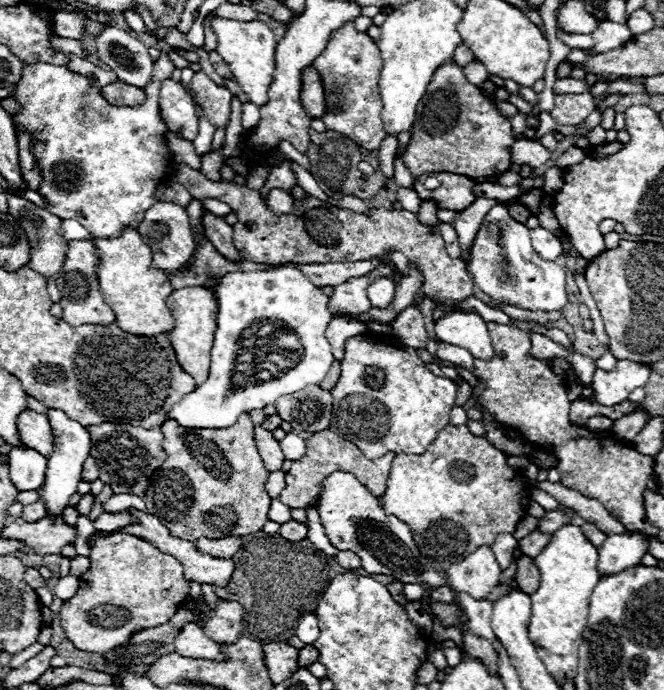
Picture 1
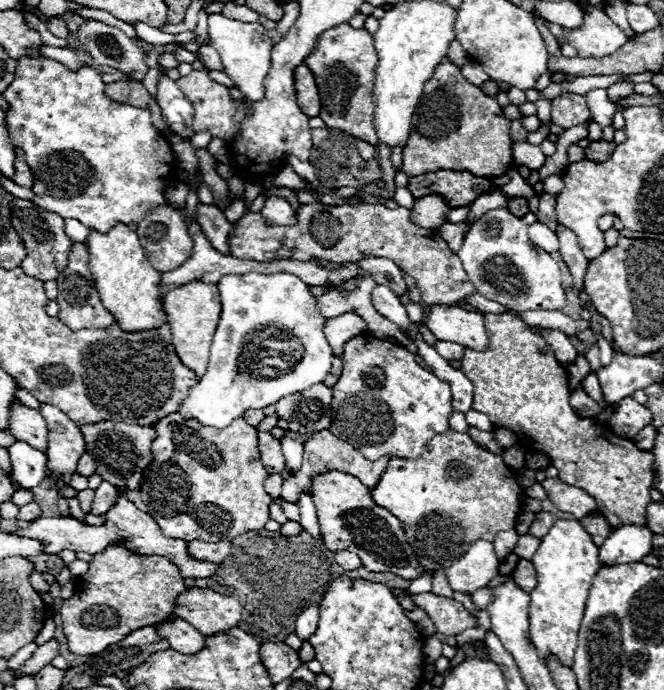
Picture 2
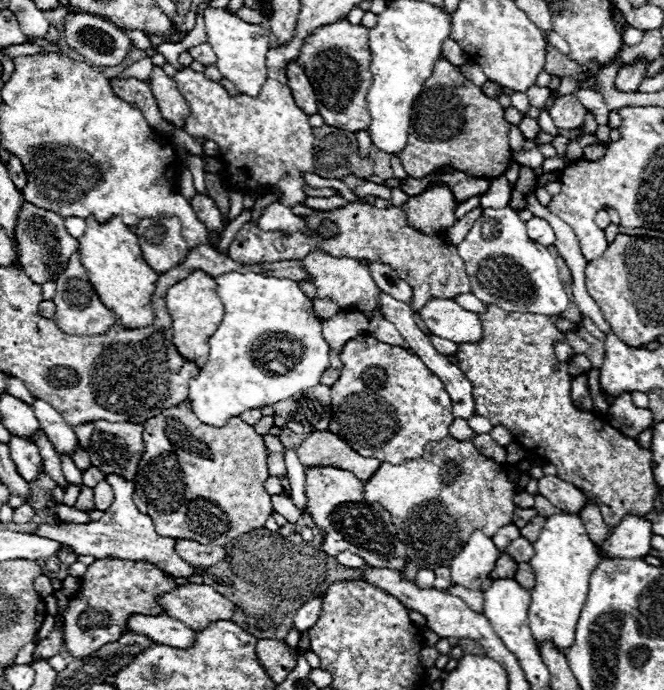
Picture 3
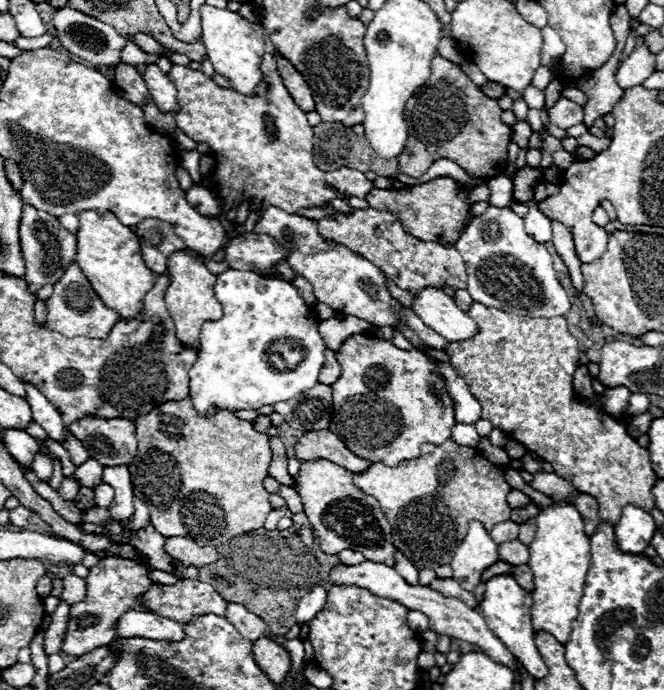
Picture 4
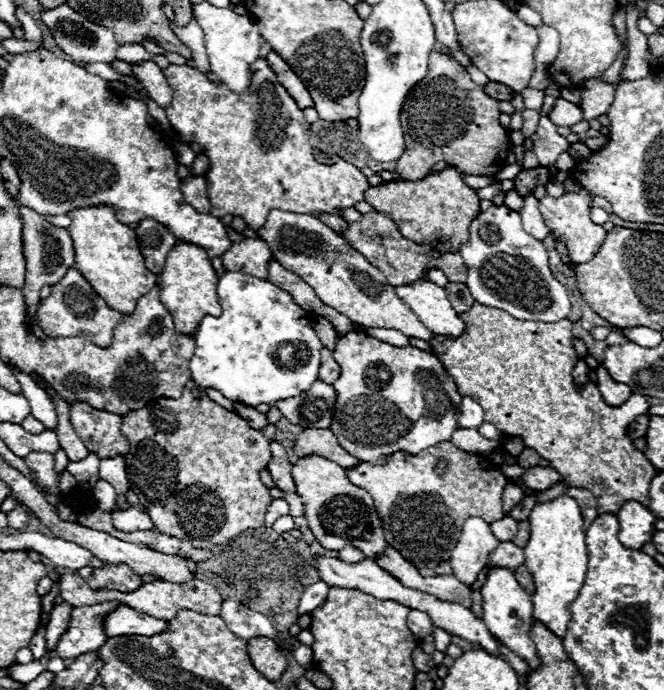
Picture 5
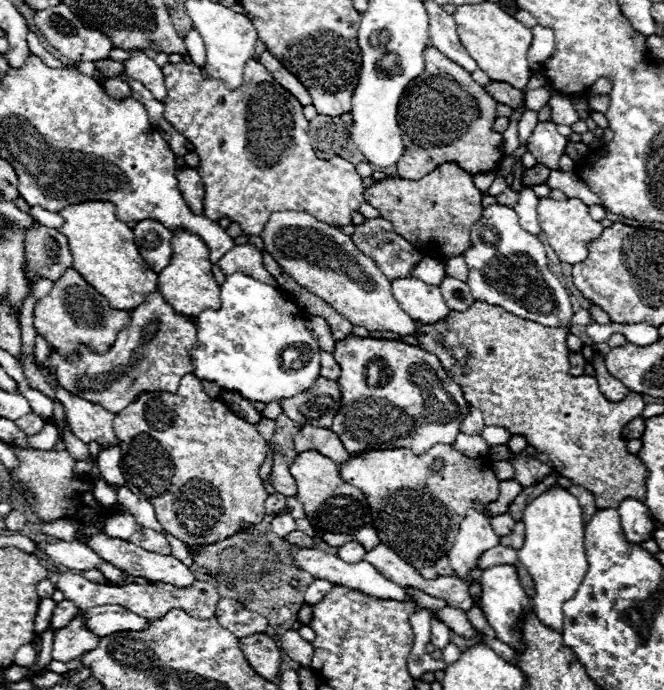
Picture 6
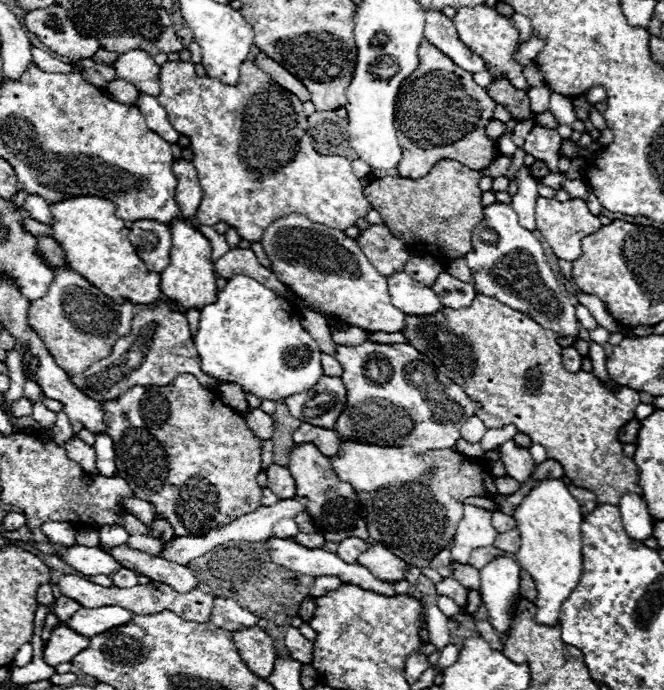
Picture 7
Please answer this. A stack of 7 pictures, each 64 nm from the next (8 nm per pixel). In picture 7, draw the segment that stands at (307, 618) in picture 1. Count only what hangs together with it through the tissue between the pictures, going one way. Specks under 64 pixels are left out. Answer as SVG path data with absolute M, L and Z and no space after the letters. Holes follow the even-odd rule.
M320 576L320 578L316 578L314 586L310 588L310 596L320 598L320 596L324 596L324 594L330 592L330 590L340 588L342 584L344 584L344 582L342 582L338 576Z

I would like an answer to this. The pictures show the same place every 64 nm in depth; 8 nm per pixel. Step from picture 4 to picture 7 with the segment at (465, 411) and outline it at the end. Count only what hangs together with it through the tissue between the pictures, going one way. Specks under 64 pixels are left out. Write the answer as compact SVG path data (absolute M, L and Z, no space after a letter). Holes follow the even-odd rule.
M472 416L472 418L468 418L464 424L462 424L462 432L460 432L460 436L464 438L464 440L468 440L468 442L480 442L482 440L482 436L484 436L484 432L486 432L488 428L484 426L484 422L478 418L478 416Z

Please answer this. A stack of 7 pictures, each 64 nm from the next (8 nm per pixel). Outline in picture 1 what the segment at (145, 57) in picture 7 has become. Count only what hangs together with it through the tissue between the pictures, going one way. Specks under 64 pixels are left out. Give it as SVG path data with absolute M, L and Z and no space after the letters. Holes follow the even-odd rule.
M170 78L162 80L160 114L170 132L190 142L196 138L198 134L196 106L180 82L174 82Z

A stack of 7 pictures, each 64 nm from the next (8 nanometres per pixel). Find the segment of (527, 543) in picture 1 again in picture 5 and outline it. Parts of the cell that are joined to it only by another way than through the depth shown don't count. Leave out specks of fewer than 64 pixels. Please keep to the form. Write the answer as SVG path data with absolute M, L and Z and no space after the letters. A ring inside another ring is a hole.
M500 542L496 552L488 558L488 566L508 566L508 568L518 568L524 564L524 552L522 548L514 546L512 542Z

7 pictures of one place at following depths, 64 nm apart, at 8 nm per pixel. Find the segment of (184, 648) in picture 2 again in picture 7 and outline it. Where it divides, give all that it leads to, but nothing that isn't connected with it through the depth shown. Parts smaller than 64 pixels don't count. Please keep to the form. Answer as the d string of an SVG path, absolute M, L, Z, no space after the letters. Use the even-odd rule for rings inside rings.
M102 606L102 608L80 608L72 620L56 622L58 626L70 626L72 630L80 632L82 636L96 636L112 626L120 626L130 622L130 612L120 606Z

